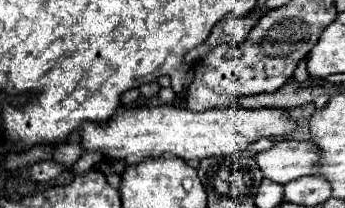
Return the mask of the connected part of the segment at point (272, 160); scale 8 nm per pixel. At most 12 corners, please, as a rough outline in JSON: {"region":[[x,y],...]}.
{"region":[[280,141],[252,159],[266,179],[314,173],[308,141]]}

